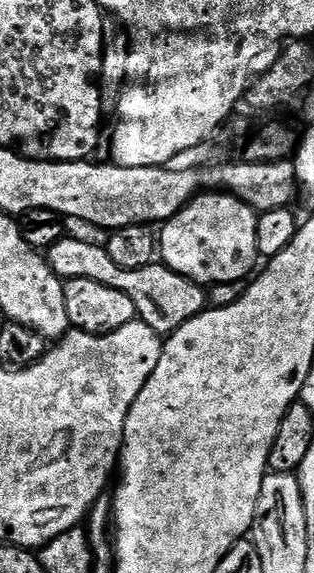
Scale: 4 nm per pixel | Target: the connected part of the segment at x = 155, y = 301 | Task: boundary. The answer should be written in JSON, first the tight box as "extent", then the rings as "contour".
{"extent":[48,237,206,337],"contour":[[[62,237],[58,243],[48,248],[49,268],[63,281],[90,279],[99,281],[99,285],[111,285],[111,289],[127,293],[127,297],[131,297],[135,304],[140,322],[151,325],[157,335],[167,337],[175,329],[179,329],[179,325],[191,321],[191,317],[206,310],[206,288],[186,275],[175,273],[164,263],[154,261],[143,269],[123,269],[123,265],[115,265],[115,261],[111,261],[100,242],[88,243],[85,239],[69,238]]]}

